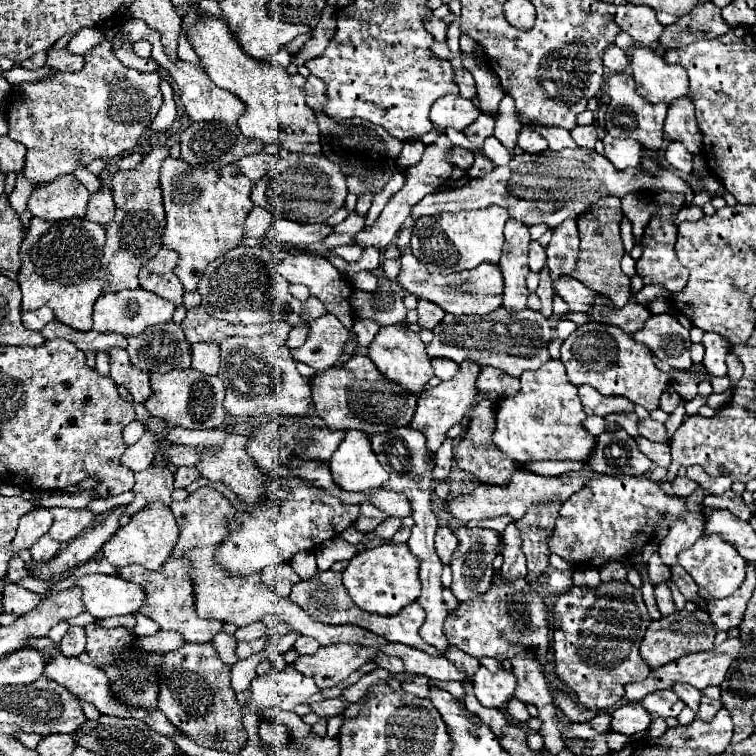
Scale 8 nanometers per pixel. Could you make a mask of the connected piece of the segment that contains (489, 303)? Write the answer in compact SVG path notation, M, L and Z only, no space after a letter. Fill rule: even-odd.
M410 248L404 250L402 256L402 270L398 274L398 282L404 290L408 290L410 294L414 294L416 298L424 298L430 300L434 304L438 304L442 310L446 310L448 314L454 316L462 316L462 314L490 314L500 306L500 298L502 298L502 272L498 264L480 264L474 270L466 270L466 272L456 272L450 276L444 274L430 274L424 264L420 264L416 260L416 256L412 256Z

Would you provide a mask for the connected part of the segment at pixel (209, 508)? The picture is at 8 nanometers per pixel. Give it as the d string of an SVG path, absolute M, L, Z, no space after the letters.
M206 486L206 488L192 492L182 502L172 502L170 508L172 508L172 512L178 520L178 528L180 528L180 538L178 538L178 544L174 546L174 556L186 556L192 560L196 614L200 618L214 618L214 620L222 620L222 622L232 622L236 626L248 626L248 624L258 622L264 616L276 614L280 610L280 606L278 606L280 596L270 592L264 584L260 584L260 574L250 574L246 578L228 576L212 560L216 546L228 534L226 520L234 514L234 508L224 494Z

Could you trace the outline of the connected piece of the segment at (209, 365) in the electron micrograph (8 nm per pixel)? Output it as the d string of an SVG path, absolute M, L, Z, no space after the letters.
M208 342L192 344L192 366L190 368L204 372L204 374L216 374L218 356L220 356L218 344L208 344Z

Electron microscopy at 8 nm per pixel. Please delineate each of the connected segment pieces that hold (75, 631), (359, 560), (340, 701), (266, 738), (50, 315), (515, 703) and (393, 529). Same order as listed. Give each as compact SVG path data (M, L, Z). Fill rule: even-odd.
M70 626L66 636L60 642L60 650L64 656L80 656L86 646L86 634L80 626Z
M386 542L386 544L380 544L378 548L356 554L354 558L348 560L348 566L342 570L342 578L352 600L370 614L392 616L420 596L418 560L416 556L412 556L406 544Z
M326 698L326 700L320 700L320 702L312 702L310 706L318 716L330 718L330 716L342 716L348 708L348 702L344 698Z
M262 722L258 726L258 734L264 744L274 744L274 746L282 746L290 740L286 726L278 724L278 722Z
M38 308L32 312L22 312L22 324L28 330L42 330L48 322L54 320L54 312L50 308Z
M516 698L508 700L506 712L508 712L510 718L514 718L514 720L518 720L518 722L526 722L526 720L530 718L530 714L528 714L528 710L526 710L526 704L520 702L520 700L516 700Z
M389 517L376 527L375 533L380 535L384 540L390 540L400 528L401 519Z

